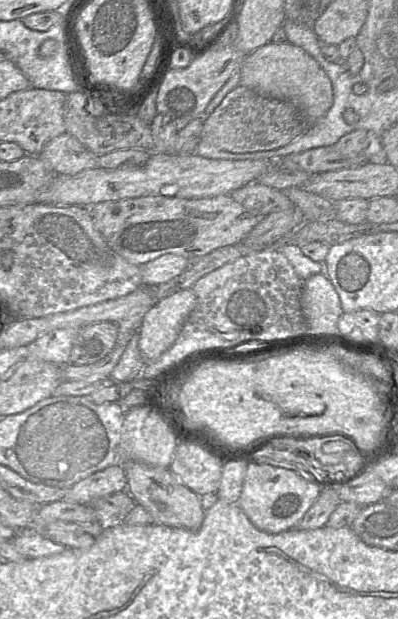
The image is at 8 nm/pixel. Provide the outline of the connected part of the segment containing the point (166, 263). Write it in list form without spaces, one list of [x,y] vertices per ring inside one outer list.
[[[164,254],[140,265],[143,286],[156,286],[180,275],[190,260],[175,254]]]

